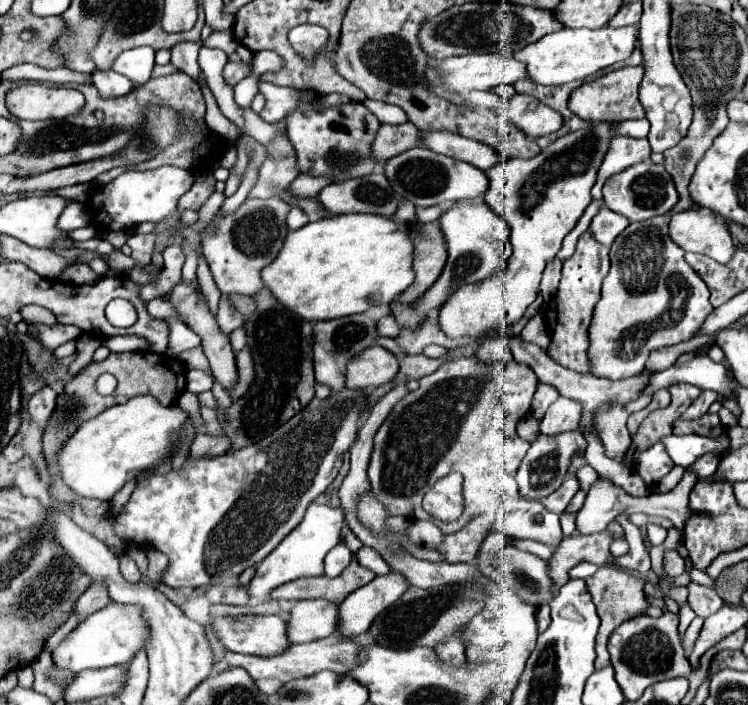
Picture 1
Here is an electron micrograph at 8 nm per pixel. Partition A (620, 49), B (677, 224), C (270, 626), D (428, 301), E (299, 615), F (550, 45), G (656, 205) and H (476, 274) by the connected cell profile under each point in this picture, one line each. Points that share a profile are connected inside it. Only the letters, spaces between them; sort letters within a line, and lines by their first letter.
A F
B
C
D H
E
G

